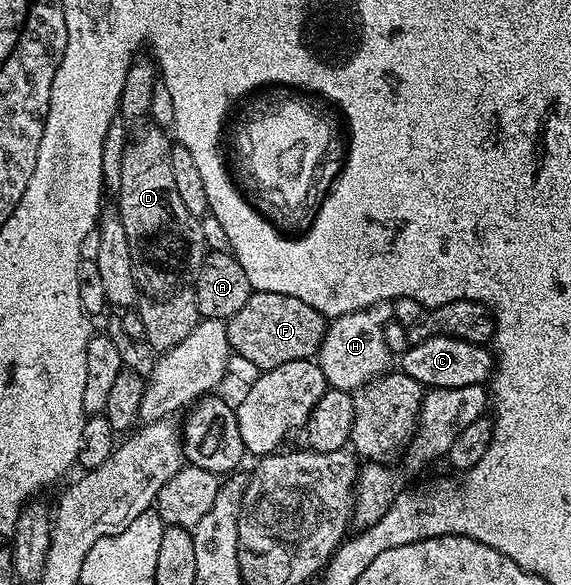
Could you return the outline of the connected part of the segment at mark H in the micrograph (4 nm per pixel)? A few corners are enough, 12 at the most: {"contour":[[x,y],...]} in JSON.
{"contour":[[381,318],[327,322],[318,364],[334,389],[355,391],[389,372]]}

